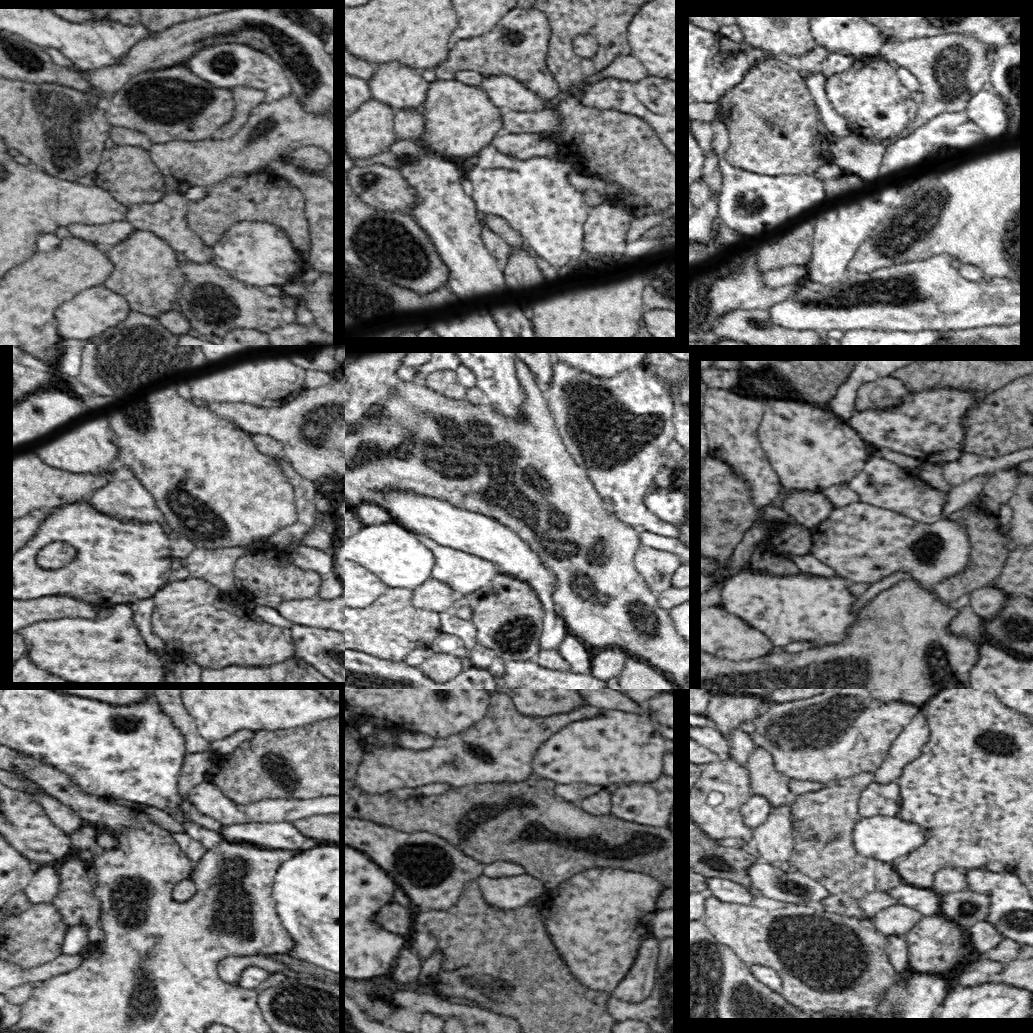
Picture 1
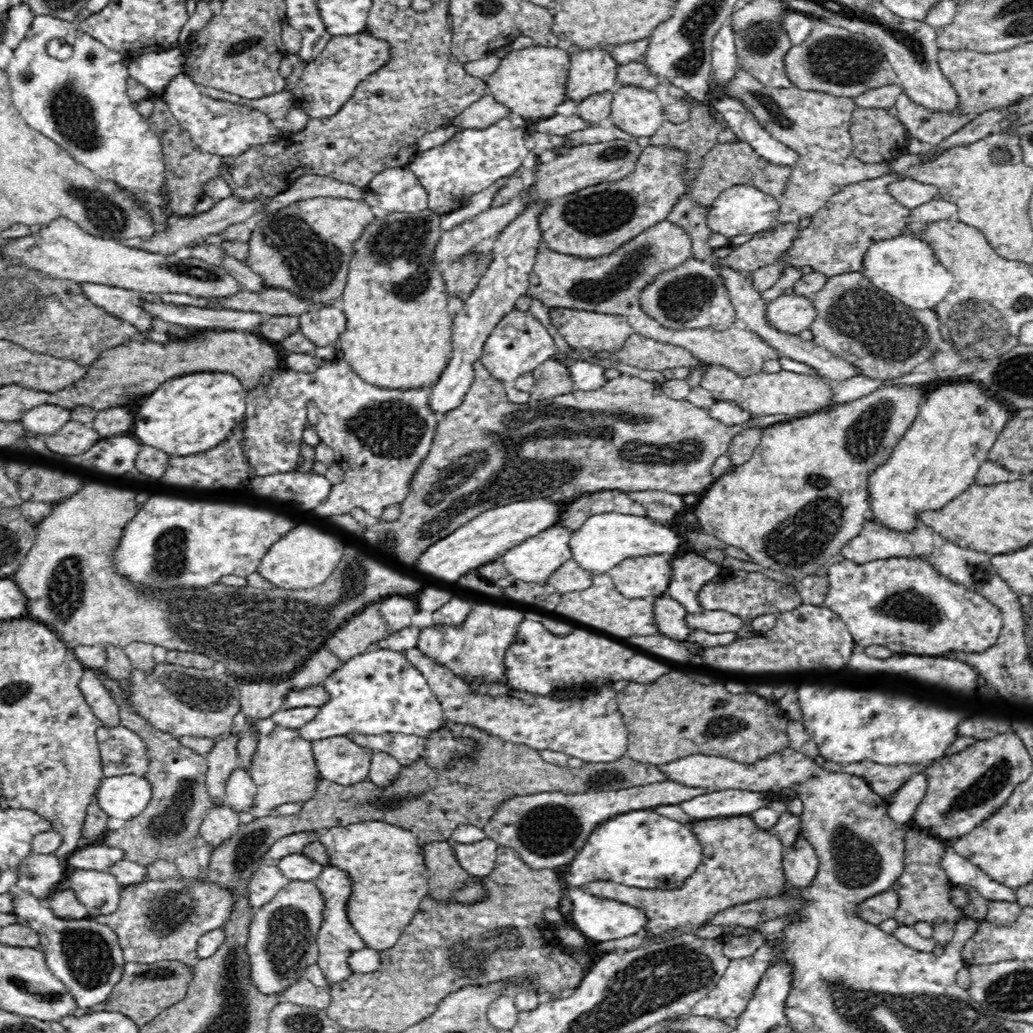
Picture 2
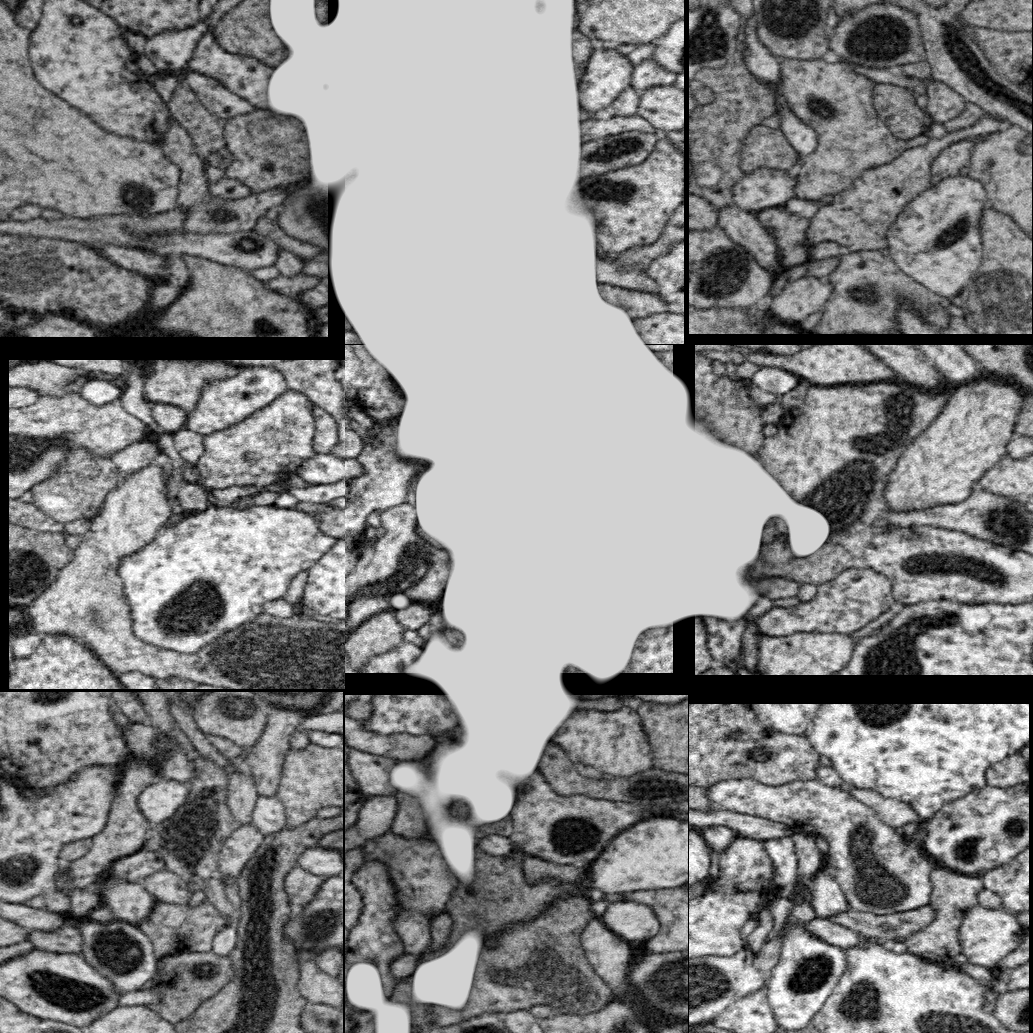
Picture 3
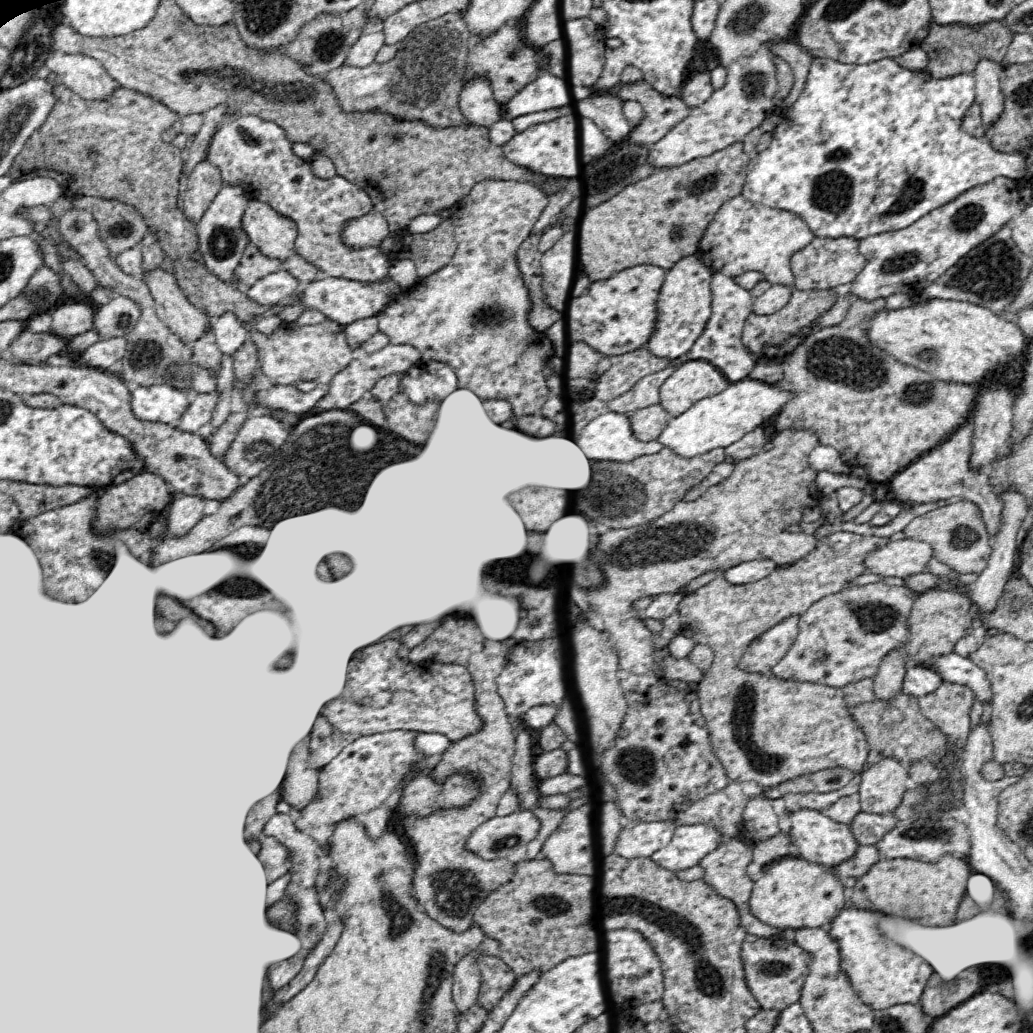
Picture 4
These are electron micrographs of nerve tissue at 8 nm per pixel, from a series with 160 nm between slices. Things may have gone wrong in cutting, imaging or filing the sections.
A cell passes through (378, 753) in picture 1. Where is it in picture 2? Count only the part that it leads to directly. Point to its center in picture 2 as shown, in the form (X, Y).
(590, 728)

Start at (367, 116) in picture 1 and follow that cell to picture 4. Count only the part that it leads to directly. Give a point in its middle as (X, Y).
(883, 783)

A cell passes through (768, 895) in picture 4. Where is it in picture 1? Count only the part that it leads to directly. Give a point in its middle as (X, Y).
(459, 121)

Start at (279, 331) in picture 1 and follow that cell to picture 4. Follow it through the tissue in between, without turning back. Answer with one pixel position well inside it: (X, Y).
(844, 635)

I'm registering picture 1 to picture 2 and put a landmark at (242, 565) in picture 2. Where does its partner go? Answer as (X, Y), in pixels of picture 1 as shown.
(765, 639)

